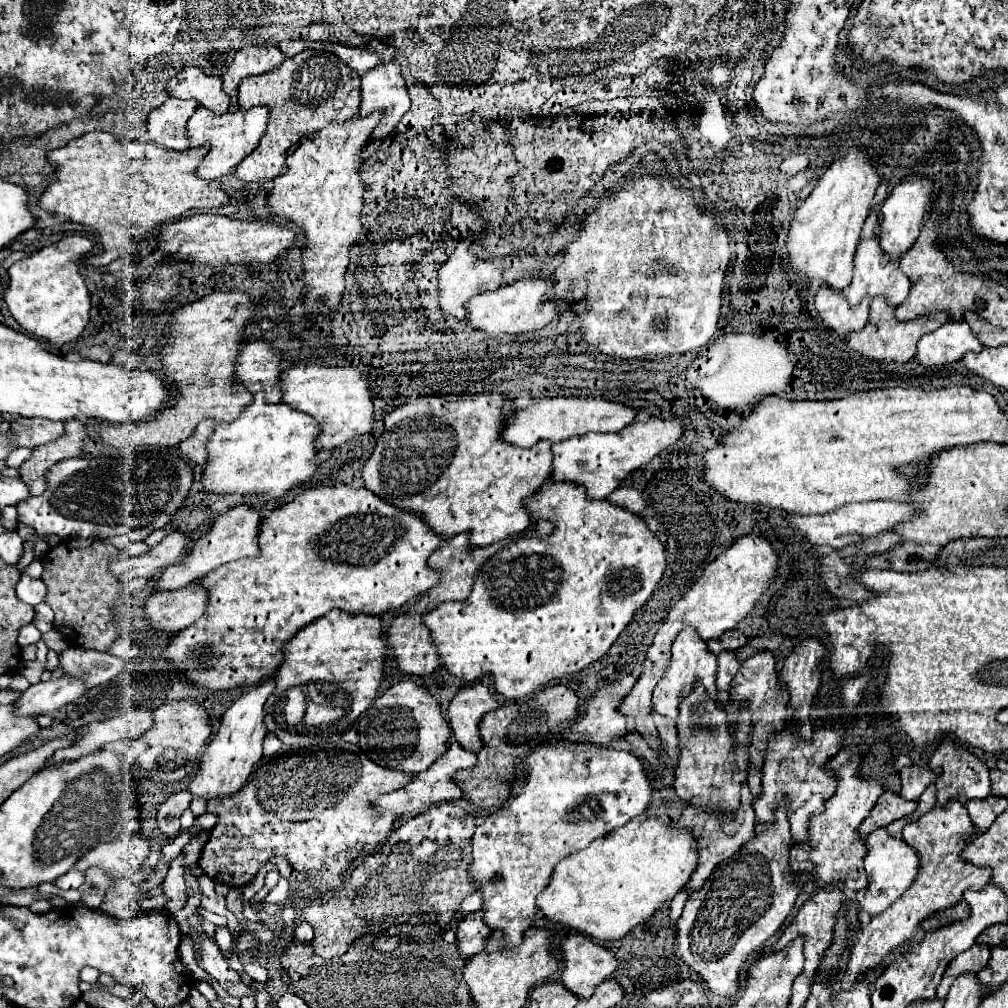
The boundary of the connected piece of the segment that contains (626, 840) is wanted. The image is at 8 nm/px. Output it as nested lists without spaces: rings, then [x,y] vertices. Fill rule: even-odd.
[[[658,817],[632,819],[630,823],[614,829],[610,835],[594,839],[586,849],[568,855],[554,867],[550,885],[538,897],[538,909],[554,923],[566,923],[574,931],[586,933],[600,941],[622,939],[634,927],[646,923],[656,911],[668,907],[668,903],[680,893],[690,875],[698,867],[698,839],[690,831],[682,831],[674,825],[664,825]]]

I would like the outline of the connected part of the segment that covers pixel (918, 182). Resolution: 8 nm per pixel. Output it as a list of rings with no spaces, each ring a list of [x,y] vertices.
[[[910,175],[898,183],[890,197],[882,205],[882,225],[880,225],[880,245],[890,257],[902,257],[916,241],[922,229],[922,219],[932,201],[932,179],[926,175]]]

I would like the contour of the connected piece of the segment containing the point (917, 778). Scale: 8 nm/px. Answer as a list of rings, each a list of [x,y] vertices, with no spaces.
[[[910,765],[910,767],[904,767],[900,771],[900,777],[902,777],[900,797],[916,801],[924,793],[926,785],[936,781],[938,771],[934,771],[930,767],[924,767],[924,765]]]

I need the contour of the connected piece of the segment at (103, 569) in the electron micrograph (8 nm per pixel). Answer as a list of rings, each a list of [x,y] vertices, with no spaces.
[[[72,537],[72,539],[62,539],[58,545],[54,545],[52,549],[48,549],[48,553],[44,557],[40,557],[42,565],[44,565],[44,573],[42,573],[42,581],[48,587],[48,597],[46,603],[50,601],[52,611],[56,613],[54,619],[54,627],[66,637],[72,635],[74,641],[84,647],[84,649],[96,649],[96,651],[106,651],[112,647],[112,643],[126,635],[122,621],[116,617],[114,607],[116,603],[122,599],[122,581],[116,575],[110,575],[110,559],[114,559],[114,555],[118,555],[118,547],[114,547],[112,543],[108,543],[108,539],[82,539],[82,537]]]

